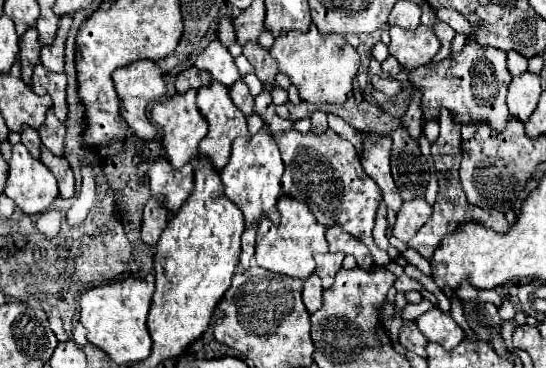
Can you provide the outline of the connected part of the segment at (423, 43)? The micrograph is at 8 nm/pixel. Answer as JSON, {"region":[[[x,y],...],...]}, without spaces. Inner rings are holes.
{"region":[[[420,24],[416,30],[404,30],[400,26],[390,26],[390,54],[408,70],[424,66],[440,50],[440,40],[436,34]]]}

